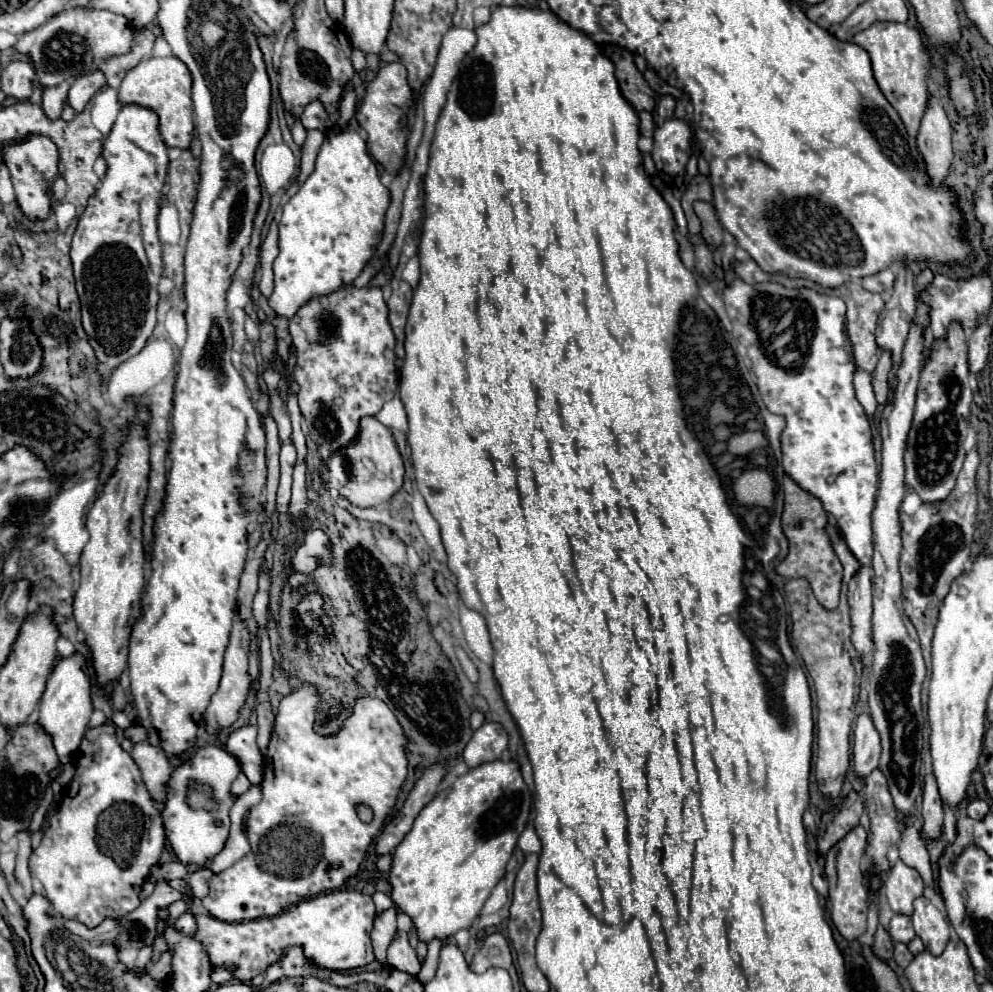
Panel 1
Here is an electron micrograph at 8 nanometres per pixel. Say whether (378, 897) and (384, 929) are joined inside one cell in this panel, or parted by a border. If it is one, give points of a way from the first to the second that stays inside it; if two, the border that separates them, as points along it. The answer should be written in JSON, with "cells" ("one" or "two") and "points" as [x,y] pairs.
{"cells":"two","points":[[378,914],[382,914],[383,912],[385,912],[385,910],[389,910],[389,908],[396,907]]}

